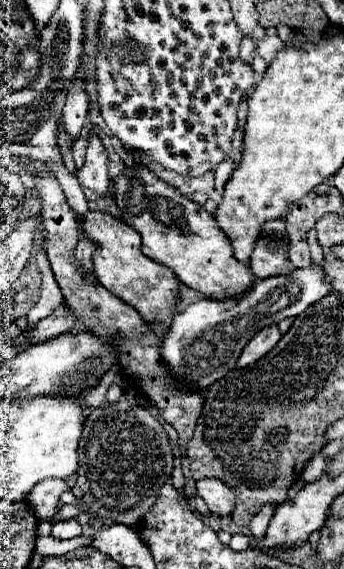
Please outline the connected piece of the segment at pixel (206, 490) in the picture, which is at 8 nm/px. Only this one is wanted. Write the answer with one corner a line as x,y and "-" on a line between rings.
200,479
196,481
198,495
206,501
212,513
218,517
230,517
234,513
234,495
230,487
224,487
224,483
218,479

